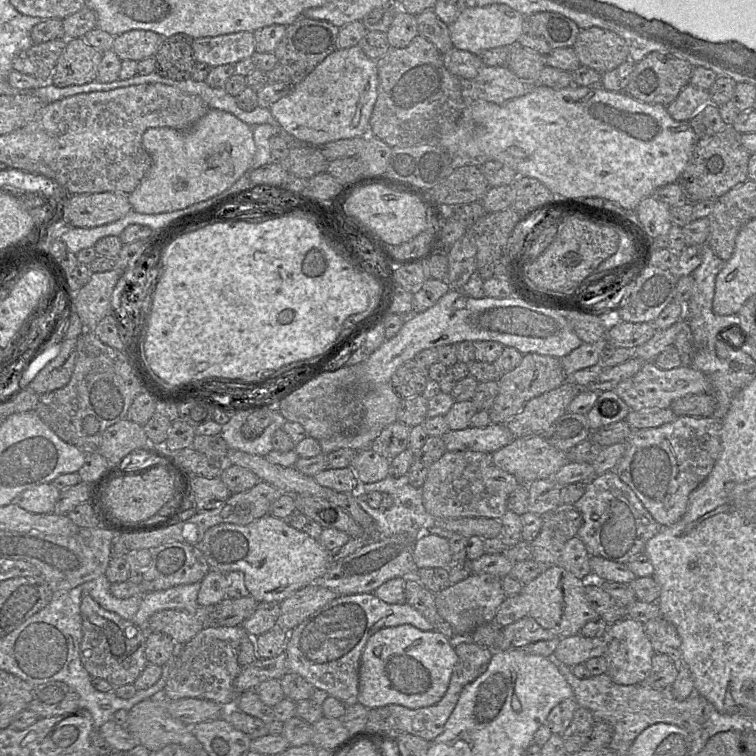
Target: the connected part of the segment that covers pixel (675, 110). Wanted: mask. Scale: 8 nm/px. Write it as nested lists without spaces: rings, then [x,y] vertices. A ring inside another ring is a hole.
[[[688,84],[680,91],[677,97],[666,106],[666,110],[674,120],[689,122],[709,103],[710,97],[708,91]]]

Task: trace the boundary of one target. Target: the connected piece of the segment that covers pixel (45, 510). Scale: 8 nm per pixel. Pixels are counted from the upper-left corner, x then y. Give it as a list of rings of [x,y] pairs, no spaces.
[[[43,483],[19,493],[12,503],[30,513],[50,514],[59,496],[60,491],[52,483]]]

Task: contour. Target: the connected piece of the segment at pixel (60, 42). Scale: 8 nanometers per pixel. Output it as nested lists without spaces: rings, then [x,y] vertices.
[[[55,39],[34,44],[14,58],[12,68],[14,71],[28,76],[50,80],[66,45],[67,39]]]

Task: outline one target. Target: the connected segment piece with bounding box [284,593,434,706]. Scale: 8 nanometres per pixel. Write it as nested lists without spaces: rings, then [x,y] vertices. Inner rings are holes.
[[[374,593],[338,596],[289,632],[284,650],[287,670],[345,705],[353,705],[358,701],[360,659],[368,639],[380,629],[399,625],[434,630],[433,625],[407,603],[387,604]]]

